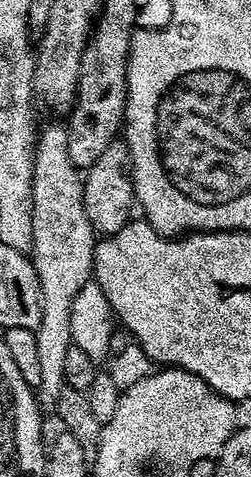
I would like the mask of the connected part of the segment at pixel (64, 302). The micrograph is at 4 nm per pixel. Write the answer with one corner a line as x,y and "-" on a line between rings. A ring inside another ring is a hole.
50,123
39,130
32,148
32,245
29,254
34,261
40,287
42,308
40,325
34,331
37,356
40,357
40,383
36,398
43,408
53,408
64,386
64,356
72,346
69,335
69,314
73,299
94,274
96,232
84,213
83,176
68,155
66,127

